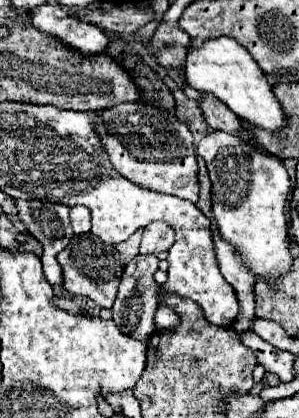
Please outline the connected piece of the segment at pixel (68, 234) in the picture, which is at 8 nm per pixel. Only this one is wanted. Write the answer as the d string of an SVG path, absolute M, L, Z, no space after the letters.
M17 200L19 220L27 226L29 234L35 236L43 246L43 272L49 284L59 284L63 280L59 262L55 254L61 252L73 238L73 228L69 222L69 206L51 204L41 200Z

